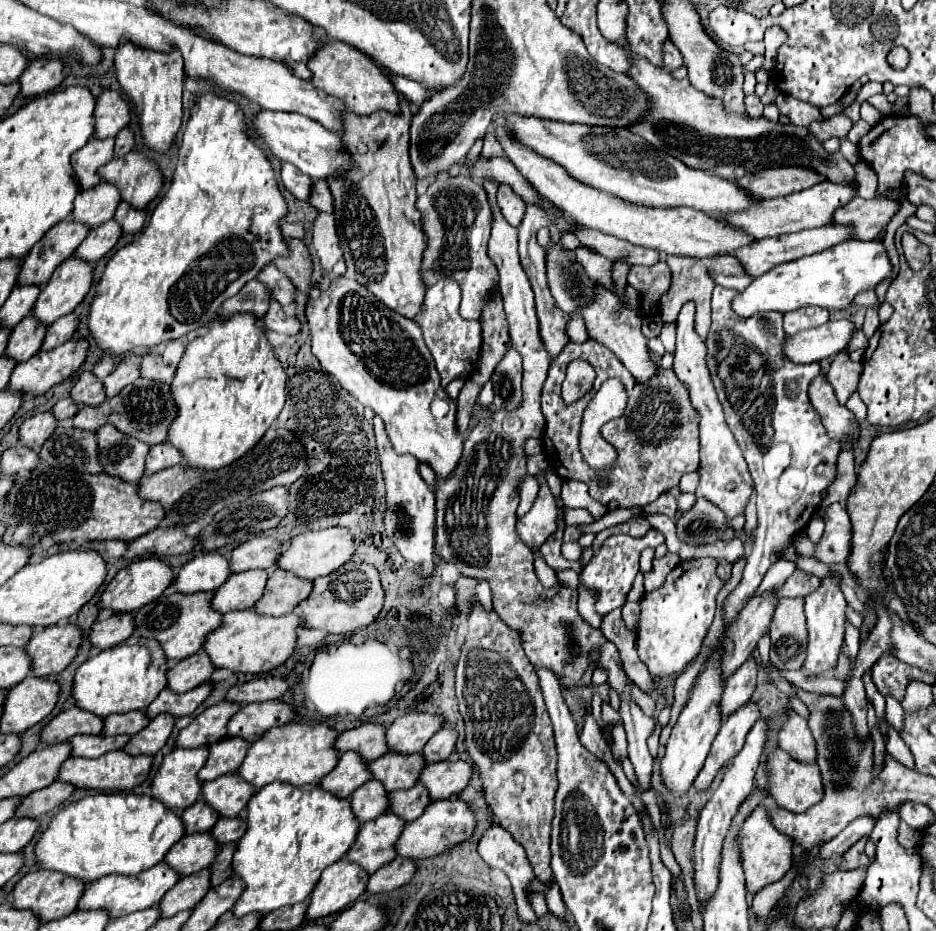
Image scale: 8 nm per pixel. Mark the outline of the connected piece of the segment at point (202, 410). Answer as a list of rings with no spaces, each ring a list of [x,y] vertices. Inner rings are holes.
[[[234,314],[230,320],[220,322],[214,320],[208,334],[198,336],[188,344],[184,358],[176,368],[170,394],[176,400],[178,416],[168,428],[166,442],[178,448],[184,458],[184,466],[192,466],[196,470],[220,470],[230,466],[236,462],[236,458],[242,458],[248,450],[252,450],[252,446],[260,442],[270,424],[278,418],[286,400],[284,384],[286,374],[274,356],[262,328],[256,326],[256,318],[252,314]],[[232,368],[240,368],[240,378],[228,376]]]

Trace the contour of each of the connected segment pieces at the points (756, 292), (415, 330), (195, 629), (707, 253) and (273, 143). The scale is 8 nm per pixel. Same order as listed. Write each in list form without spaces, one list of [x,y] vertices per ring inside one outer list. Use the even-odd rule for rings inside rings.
[[[844,240],[824,252],[780,264],[774,270],[762,274],[734,298],[732,308],[742,318],[764,310],[792,312],[804,306],[842,310],[852,304],[856,294],[874,290],[882,280],[890,278],[890,274],[892,262],[880,240]]]
[[[348,276],[334,278],[328,288],[318,288],[316,298],[308,298],[306,302],[306,320],[310,326],[310,338],[312,338],[312,354],[320,360],[324,370],[338,378],[340,386],[350,392],[362,406],[370,406],[374,414],[378,414],[386,424],[386,434],[398,454],[412,454],[420,462],[428,462],[436,474],[446,478],[462,452],[462,436],[456,434],[456,402],[446,396],[446,392],[440,386],[440,376],[434,364],[434,358],[430,350],[424,344],[420,326],[404,318],[402,314],[396,314],[394,310],[388,310],[384,302],[378,298],[372,298],[368,294],[366,286],[360,286],[356,280]],[[434,400],[446,400],[448,412],[446,416],[434,416],[432,414],[432,402]]]
[[[168,588],[158,600],[134,612],[134,624],[136,624],[134,630],[142,638],[158,640],[168,662],[184,660],[196,654],[202,648],[204,636],[220,626],[220,614],[210,608],[210,600],[212,600],[212,592],[180,594]]]
[[[502,118],[494,120],[494,132],[500,140],[506,156],[514,162],[514,166],[532,182],[532,186],[548,198],[554,206],[562,208],[572,220],[576,220],[582,226],[596,228],[600,232],[612,234],[616,238],[628,240],[636,246],[654,248],[664,254],[674,256],[694,256],[694,258],[716,258],[716,254],[734,254],[740,246],[748,246],[748,242],[756,242],[756,238],[748,238],[748,234],[740,234],[740,230],[732,230],[728,222],[720,222],[704,212],[692,210],[692,208],[646,208],[636,206],[630,202],[624,202],[612,194],[598,192],[590,186],[584,186],[582,182],[568,176],[568,172],[562,166],[556,166],[554,162],[548,162],[546,158],[534,154],[532,150],[516,144],[510,136],[508,126]]]
[[[260,110],[254,114],[254,134],[258,134],[260,142],[282,162],[294,164],[300,172],[312,178],[326,178],[332,174],[346,174],[352,166],[348,154],[344,152],[342,140],[338,134],[320,126],[320,122],[312,118],[304,118],[292,112],[276,112],[276,110]]]

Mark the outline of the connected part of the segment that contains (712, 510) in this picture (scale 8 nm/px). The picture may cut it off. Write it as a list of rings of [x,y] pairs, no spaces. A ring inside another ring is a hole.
[[[698,498],[696,504],[678,518],[676,534],[684,544],[704,546],[720,540],[720,534],[724,534],[728,524],[734,532],[742,530],[740,526],[736,528],[734,522],[728,520],[718,506],[706,502],[706,498]]]

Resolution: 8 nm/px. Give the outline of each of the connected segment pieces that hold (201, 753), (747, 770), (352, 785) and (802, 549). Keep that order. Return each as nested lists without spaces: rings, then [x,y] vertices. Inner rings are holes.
[[[194,748],[194,750],[172,750],[168,756],[164,756],[162,766],[158,768],[156,776],[150,784],[150,796],[162,802],[168,810],[184,810],[192,806],[200,796],[200,782],[196,780],[198,770],[204,766],[208,758],[208,748]]]
[[[760,718],[752,730],[746,736],[746,744],[740,750],[740,754],[736,754],[736,758],[732,762],[728,762],[726,774],[718,786],[718,790],[712,794],[712,798],[706,802],[706,806],[700,812],[700,820],[696,826],[696,840],[694,840],[694,880],[696,880],[696,892],[698,892],[698,902],[704,902],[712,896],[712,892],[716,890],[718,884],[718,868],[720,868],[720,848],[722,848],[722,840],[728,832],[728,826],[738,810],[738,806],[742,804],[742,800],[752,792],[754,788],[754,776],[760,764],[760,756],[764,750],[764,744],[768,740],[770,734],[770,718]]]
[[[344,752],[338,758],[336,768],[320,780],[320,786],[324,786],[324,790],[332,792],[336,798],[348,798],[370,778],[372,776],[366,768],[366,762],[362,762],[356,752]]]
[[[830,504],[824,514],[826,530],[818,544],[810,542],[810,538],[800,538],[794,542],[794,548],[800,556],[808,556],[814,560],[840,560],[848,564],[848,554],[852,546],[852,522],[844,506]]]

